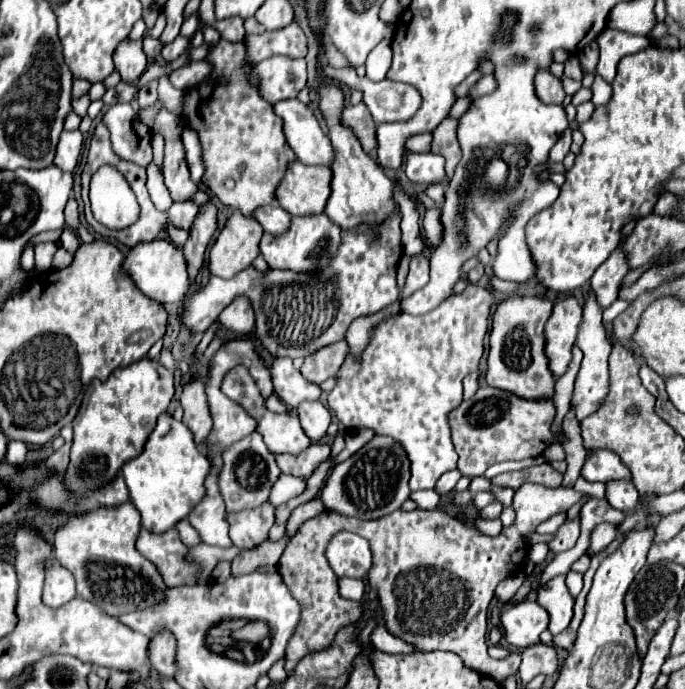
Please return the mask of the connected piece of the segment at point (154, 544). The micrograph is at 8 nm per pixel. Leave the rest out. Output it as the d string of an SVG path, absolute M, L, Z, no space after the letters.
M140 529L136 539L136 549L144 555L150 563L154 563L164 579L166 587L176 585L194 585L196 569L184 563L184 553L188 547L178 539L178 531L164 531L164 535L156 535L152 531Z

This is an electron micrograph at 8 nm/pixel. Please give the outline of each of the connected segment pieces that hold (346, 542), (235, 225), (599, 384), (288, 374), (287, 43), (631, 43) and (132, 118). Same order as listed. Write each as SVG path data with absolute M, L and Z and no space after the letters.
M340 531L330 539L326 547L326 559L338 577L362 579L372 565L368 541L348 531Z
M234 211L210 249L210 275L230 279L252 265L260 253L258 243L262 233L264 231L254 217Z
M590 291L584 303L584 319L578 331L578 341L576 345L584 351L584 359L574 383L574 393L570 399L572 409L576 411L576 419L582 421L588 415L592 415L596 411L596 407L600 407L600 403L604 403L606 395L608 395L608 355L610 355L610 341L606 339L606 331L602 325L602 315L600 315L600 307L596 303L596 295Z
M274 359L270 365L270 375L274 383L274 393L290 407L298 407L304 399L320 399L322 389L308 379L302 377L298 369L294 369L292 359Z
M292 21L288 27L266 31L260 35L248 35L245 37L247 53L246 61L256 65L268 57L284 55L284 57L306 57L306 35L300 29L296 21Z
M604 29L602 35L596 39L596 43L600 45L600 61L596 65L596 75L600 75L606 83L612 83L616 77L618 61L626 55L646 49L651 41L644 36Z
M130 103L110 107L102 123L110 131L112 149L122 161L148 167L152 163L152 131L138 119Z

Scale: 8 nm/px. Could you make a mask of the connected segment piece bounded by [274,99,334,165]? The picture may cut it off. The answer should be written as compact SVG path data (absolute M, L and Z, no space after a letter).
M298 99L274 105L276 115L284 121L284 137L298 161L306 165L330 165L334 149L326 133L322 133L312 111Z

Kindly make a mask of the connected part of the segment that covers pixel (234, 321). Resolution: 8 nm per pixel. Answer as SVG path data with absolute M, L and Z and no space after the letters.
M238 297L232 305L228 305L222 315L218 317L218 323L222 329L232 331L234 335L246 337L252 333L254 329L254 311L248 303L248 299Z

